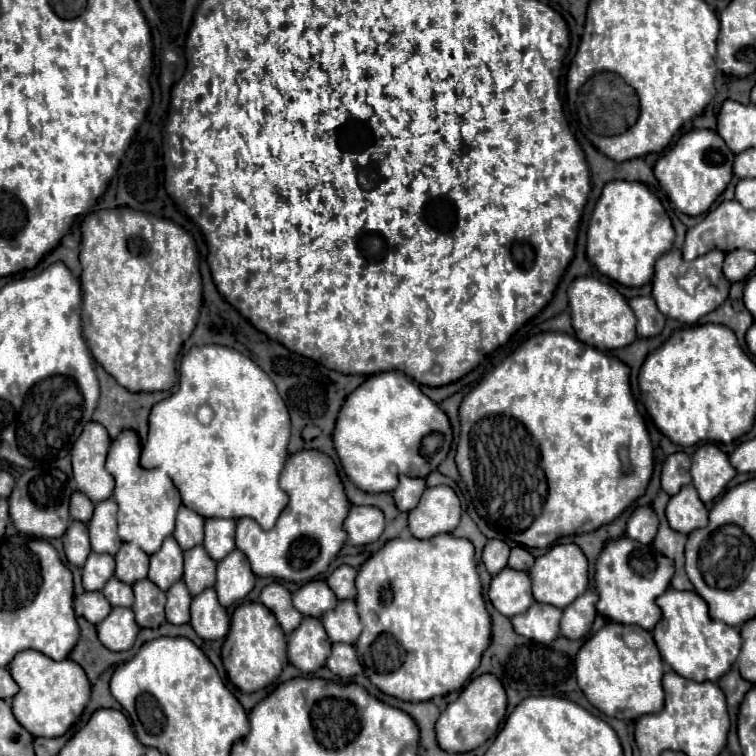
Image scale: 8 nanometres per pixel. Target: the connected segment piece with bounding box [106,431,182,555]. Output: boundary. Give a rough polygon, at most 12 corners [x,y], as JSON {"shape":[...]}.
{"shape":[[122,431],[114,477],[118,535],[152,555],[172,535],[180,493],[142,469],[140,441]]}

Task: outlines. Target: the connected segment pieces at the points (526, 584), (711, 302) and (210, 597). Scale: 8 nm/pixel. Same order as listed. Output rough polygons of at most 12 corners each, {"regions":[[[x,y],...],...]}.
{"regions":[[[506,567],[488,597],[504,617],[534,603],[528,573]],[[718,249],[696,259],[694,295],[678,277],[694,263],[680,251],[656,261],[654,289],[660,311],[694,325],[724,303],[730,283]],[[212,587],[192,599],[200,639],[226,637],[230,621]]]}

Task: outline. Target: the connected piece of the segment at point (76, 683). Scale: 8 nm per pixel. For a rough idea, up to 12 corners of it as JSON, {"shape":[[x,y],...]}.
{"shape":[[20,651],[8,665],[16,721],[60,737],[90,699],[84,669]]}

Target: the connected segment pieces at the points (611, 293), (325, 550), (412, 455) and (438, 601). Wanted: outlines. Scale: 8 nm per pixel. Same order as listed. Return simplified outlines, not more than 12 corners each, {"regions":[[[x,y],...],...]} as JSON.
{"regions":[[[578,277],[568,289],[582,343],[618,349],[636,317],[608,283]],[[318,451],[288,457],[274,529],[238,519],[254,575],[308,583],[346,541],[350,503]],[[400,371],[348,395],[332,441],[360,491],[428,477],[448,415]],[[392,539],[358,569],[382,693],[460,691],[490,643],[474,545]]]}

